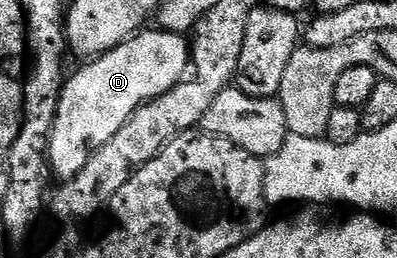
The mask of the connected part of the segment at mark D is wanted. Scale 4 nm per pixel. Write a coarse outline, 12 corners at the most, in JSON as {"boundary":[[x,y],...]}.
{"boundary":[[142,30],[66,79],[49,166],[68,182],[186,79],[182,33]]}

